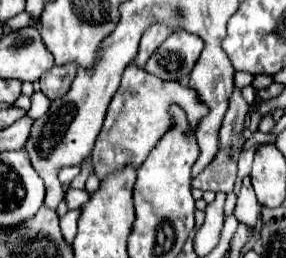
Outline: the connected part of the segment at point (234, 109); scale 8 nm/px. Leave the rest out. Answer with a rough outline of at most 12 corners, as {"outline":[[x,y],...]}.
{"outline":[[234,88],[214,160],[194,188],[234,188],[248,102]]}

